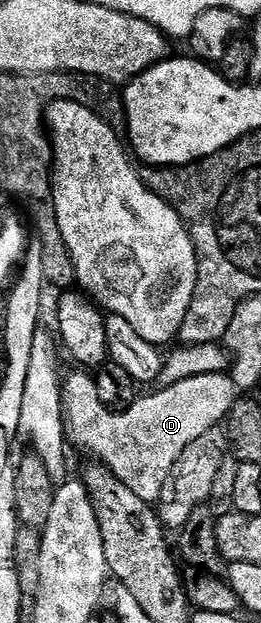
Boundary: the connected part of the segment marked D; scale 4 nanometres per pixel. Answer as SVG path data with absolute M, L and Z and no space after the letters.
M82 369L75 370L70 376L65 376L62 384L64 422L73 442L75 439L84 450L91 451L93 458L112 473L116 473L116 477L120 477L120 481L124 481L124 485L128 485L128 489L136 493L136 497L147 501L157 500L161 496L170 480L172 465L176 465L180 453L184 453L184 449L188 449L188 445L192 445L196 437L215 430L240 397L229 374L204 373L200 377L188 377L188 381L180 381L171 387L162 387L155 395L143 394L125 409L111 409L105 407L96 394L93 374Z

